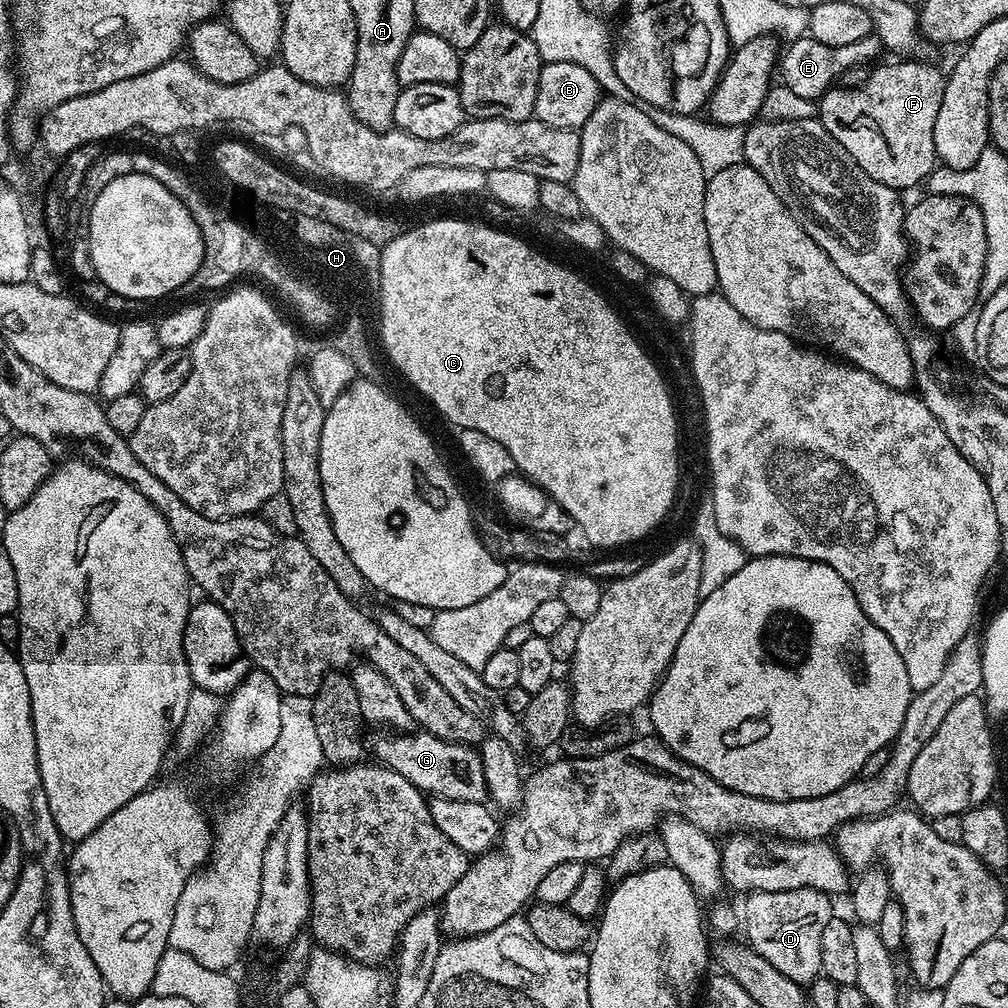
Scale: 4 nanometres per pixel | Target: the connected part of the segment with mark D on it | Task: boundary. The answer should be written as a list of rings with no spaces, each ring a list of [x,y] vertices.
[[[813,888],[749,892],[743,900],[742,932],[744,928],[748,947],[762,954],[778,974],[786,974],[796,984],[807,986],[817,979],[822,966],[822,930],[834,915],[829,893]]]

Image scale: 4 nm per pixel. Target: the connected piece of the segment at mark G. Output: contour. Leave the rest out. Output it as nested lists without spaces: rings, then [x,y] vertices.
[[[423,730],[380,734],[376,740],[376,756],[383,767],[402,774],[406,782],[429,797],[466,800],[485,795],[482,758],[475,747],[467,744],[454,744]]]

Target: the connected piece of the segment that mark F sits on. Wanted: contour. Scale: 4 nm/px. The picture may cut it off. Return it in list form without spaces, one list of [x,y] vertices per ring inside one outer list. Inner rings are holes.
[[[904,58],[901,64],[873,67],[866,82],[859,88],[836,86],[818,101],[818,119],[824,129],[846,148],[847,153],[874,181],[897,190],[912,188],[915,184],[923,185],[938,164],[934,150],[934,118],[938,118],[938,106],[942,106],[946,76],[934,65],[923,64],[916,59],[920,58]]]

